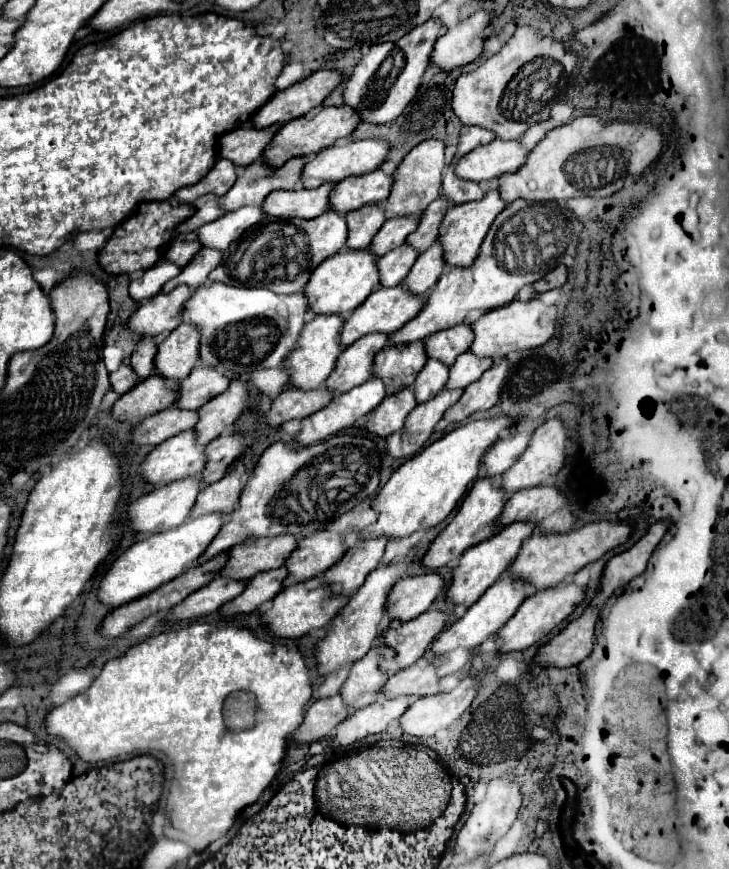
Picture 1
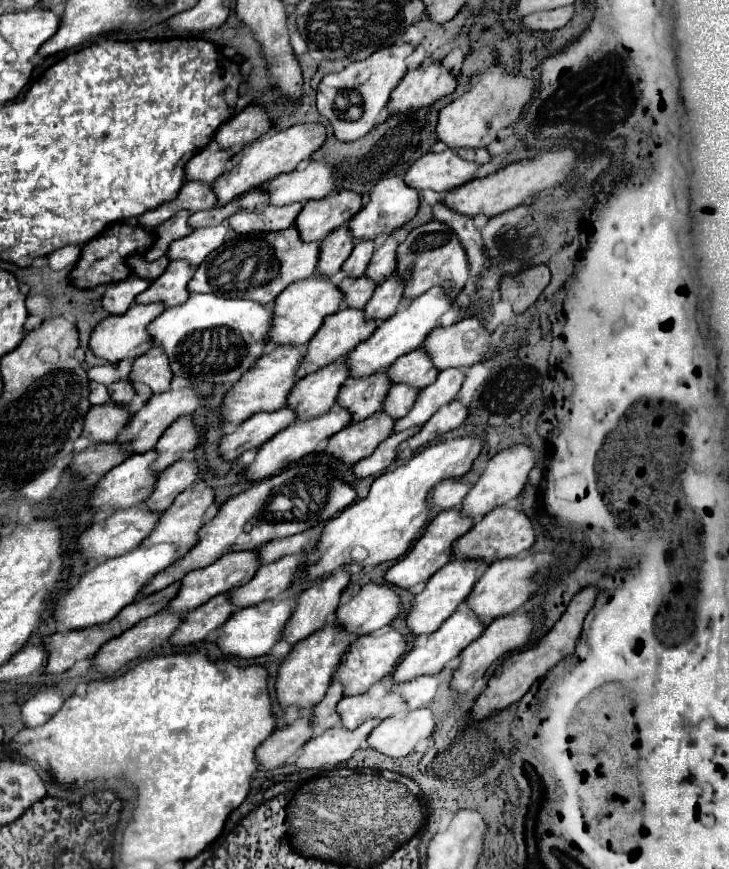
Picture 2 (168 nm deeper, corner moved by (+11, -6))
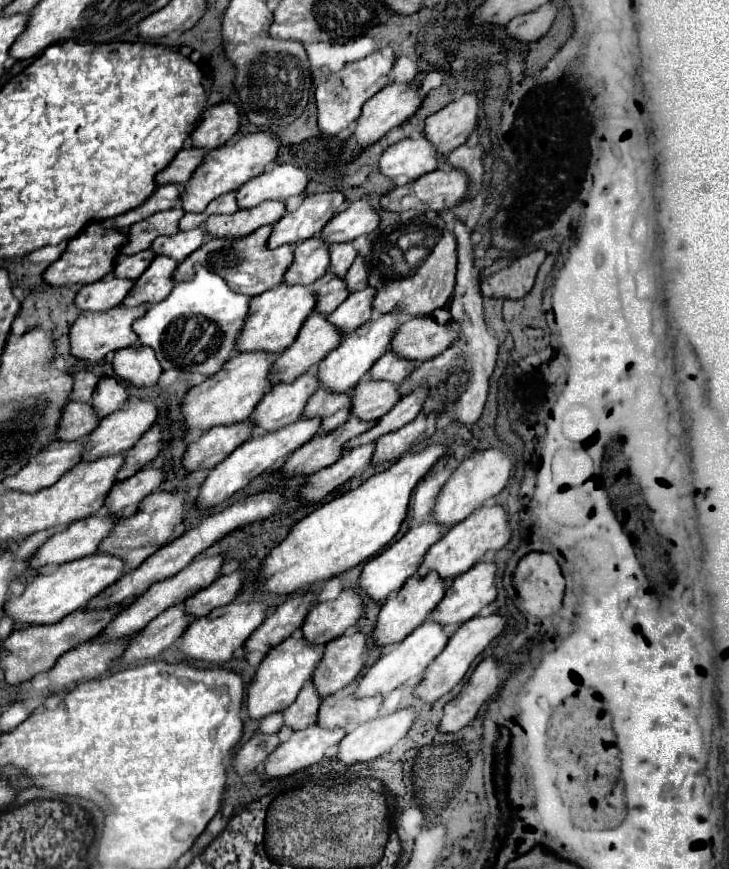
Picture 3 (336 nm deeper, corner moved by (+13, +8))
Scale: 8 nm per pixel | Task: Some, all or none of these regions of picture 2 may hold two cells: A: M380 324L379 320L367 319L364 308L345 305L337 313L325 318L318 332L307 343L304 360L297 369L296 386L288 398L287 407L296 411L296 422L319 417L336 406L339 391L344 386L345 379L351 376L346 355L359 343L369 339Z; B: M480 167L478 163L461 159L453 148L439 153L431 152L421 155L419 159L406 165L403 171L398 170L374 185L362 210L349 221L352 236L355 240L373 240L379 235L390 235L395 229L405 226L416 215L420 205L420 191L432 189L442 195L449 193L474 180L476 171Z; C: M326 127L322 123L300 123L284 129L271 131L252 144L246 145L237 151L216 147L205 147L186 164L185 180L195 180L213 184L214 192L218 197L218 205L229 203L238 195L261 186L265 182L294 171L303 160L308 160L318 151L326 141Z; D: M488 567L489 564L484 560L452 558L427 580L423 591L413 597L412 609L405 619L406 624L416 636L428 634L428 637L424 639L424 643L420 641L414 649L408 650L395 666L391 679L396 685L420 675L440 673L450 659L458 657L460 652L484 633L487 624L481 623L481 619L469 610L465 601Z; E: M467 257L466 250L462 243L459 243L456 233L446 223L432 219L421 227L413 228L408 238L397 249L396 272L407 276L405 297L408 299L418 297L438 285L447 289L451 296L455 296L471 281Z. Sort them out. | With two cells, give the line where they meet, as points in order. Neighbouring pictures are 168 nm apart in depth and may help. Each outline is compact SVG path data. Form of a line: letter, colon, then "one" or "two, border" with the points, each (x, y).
A: two, border (344, 358), (341, 357), (330, 362), (298, 379)
B: two, border (403, 171), (402, 181), (419, 192)
C: two, border (235, 151), (229, 160), (227, 169), (212, 183)
D: two, border (464, 602), (436, 630), (428, 634)
E: one

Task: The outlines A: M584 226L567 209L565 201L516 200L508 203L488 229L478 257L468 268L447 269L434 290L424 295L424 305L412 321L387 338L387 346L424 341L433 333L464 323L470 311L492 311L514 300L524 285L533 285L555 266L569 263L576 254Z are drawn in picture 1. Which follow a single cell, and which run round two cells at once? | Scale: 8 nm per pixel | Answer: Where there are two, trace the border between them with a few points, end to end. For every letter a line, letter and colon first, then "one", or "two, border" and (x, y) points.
A: one

